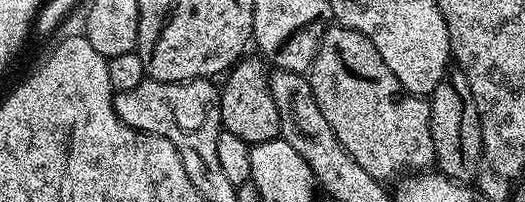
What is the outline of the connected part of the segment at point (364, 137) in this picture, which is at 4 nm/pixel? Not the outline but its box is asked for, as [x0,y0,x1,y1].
[307,25,436,180]

